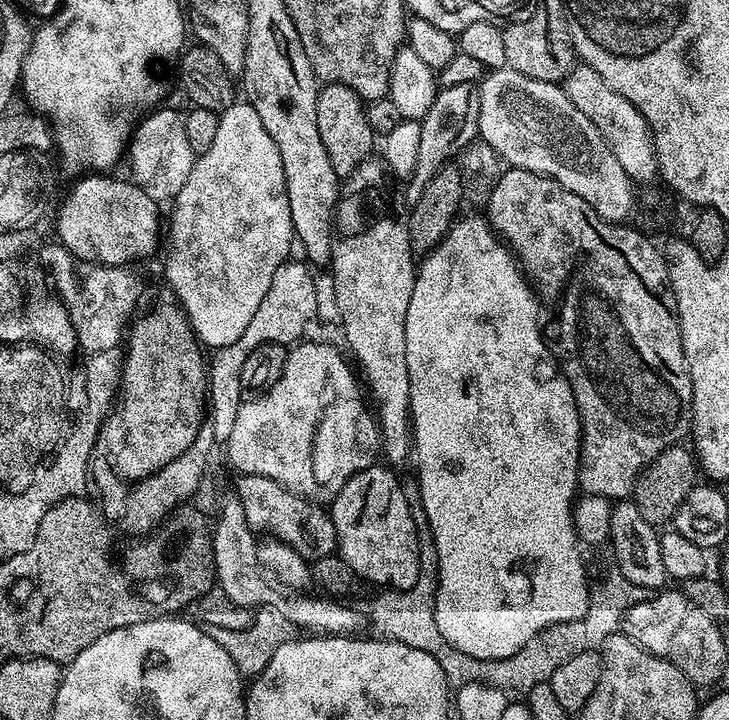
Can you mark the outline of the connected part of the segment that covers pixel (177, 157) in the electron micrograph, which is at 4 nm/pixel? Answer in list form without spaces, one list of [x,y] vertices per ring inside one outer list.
[[[157,107],[145,115],[149,116],[134,128],[126,148],[126,164],[128,160],[128,168],[132,171],[131,183],[138,185],[142,194],[157,202],[175,200],[178,190],[186,186],[186,178],[190,178],[194,163],[190,141],[186,138],[185,113],[164,107]]]

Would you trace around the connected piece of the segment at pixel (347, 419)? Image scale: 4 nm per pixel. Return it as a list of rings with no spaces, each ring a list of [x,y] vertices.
[[[307,340],[289,351],[282,374],[269,388],[241,403],[226,448],[228,460],[237,468],[237,473],[270,478],[286,490],[313,502],[331,502],[351,476],[377,463],[380,434],[349,361],[346,358],[344,361],[334,345]]]

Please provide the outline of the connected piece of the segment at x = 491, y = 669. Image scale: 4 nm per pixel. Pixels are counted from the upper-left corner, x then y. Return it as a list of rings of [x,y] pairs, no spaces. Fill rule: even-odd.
[[[415,479],[404,480],[402,487],[406,494],[406,502],[410,506],[410,518],[414,518],[414,526],[420,543],[420,577],[410,590],[398,592],[395,590],[377,591],[377,596],[368,604],[367,619],[377,628],[381,637],[397,640],[406,646],[414,646],[414,650],[426,650],[438,666],[446,674],[449,685],[453,689],[467,684],[485,684],[491,688],[502,688],[509,694],[527,694],[531,688],[551,681],[554,670],[566,662],[574,652],[595,652],[603,645],[604,639],[610,633],[621,627],[624,612],[634,606],[639,600],[645,599],[643,588],[636,588],[634,582],[626,582],[621,572],[612,570],[603,577],[608,588],[603,596],[589,603],[584,619],[575,620],[569,624],[555,624],[539,632],[518,654],[501,660],[479,660],[470,658],[470,654],[462,654],[442,634],[438,634],[438,622],[434,618],[436,609],[436,582],[438,569],[436,567],[436,544],[432,541],[432,531],[426,518],[426,510],[420,501],[420,486]]]

